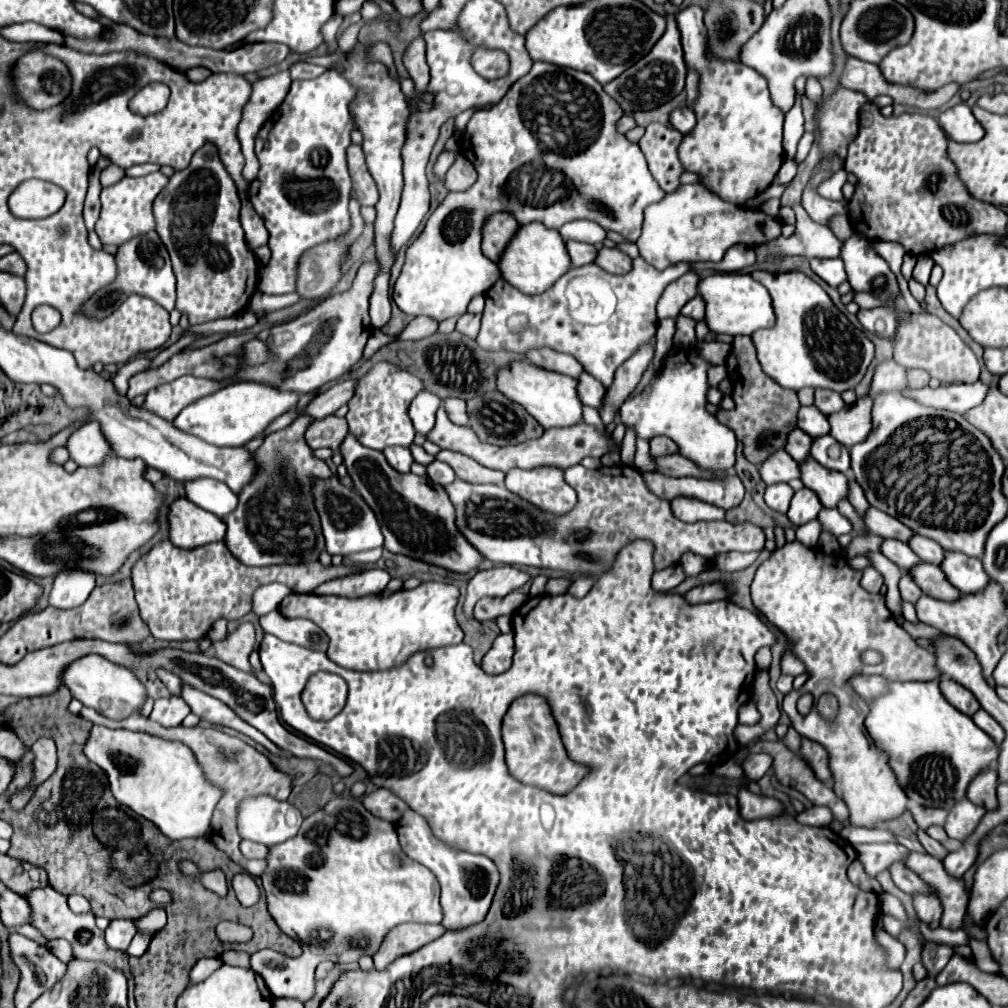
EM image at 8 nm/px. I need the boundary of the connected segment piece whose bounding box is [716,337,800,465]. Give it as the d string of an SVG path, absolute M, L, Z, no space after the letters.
M734 337L732 351L726 359L730 383L732 383L732 399L736 401L734 411L718 411L718 421L730 427L736 433L736 439L744 445L744 457L754 463L762 465L778 449L784 449L788 433L796 429L796 413L800 409L800 401L796 391L784 389L776 385L762 369L756 357L756 347L752 345L750 337Z

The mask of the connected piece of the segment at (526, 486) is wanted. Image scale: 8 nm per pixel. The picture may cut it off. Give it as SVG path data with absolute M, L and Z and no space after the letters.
M536 467L528 471L512 469L506 475L506 487L538 509L556 513L556 517L570 513L578 501L576 493L566 485L562 471L556 467Z

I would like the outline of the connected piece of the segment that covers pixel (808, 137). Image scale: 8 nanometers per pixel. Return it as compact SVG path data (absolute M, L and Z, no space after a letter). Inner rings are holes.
M804 133L804 135L802 135L802 139L800 139L800 143L798 143L796 163L800 163L800 161L804 161L804 159L806 159L808 151L810 151L810 147L812 147L812 141L814 141L814 133Z

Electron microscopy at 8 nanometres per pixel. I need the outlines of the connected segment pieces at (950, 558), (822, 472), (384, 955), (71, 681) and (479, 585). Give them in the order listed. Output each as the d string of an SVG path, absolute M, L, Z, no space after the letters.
M946 553L940 569L946 573L948 581L962 593L978 593L992 581L988 573L984 573L980 559L972 559L962 553Z
M812 457L800 465L800 479L808 489L812 489L820 497L826 509L836 509L840 501L848 499L850 493L848 475L828 471L818 461L812 461Z
M404 923L394 927L384 939L380 951L374 955L374 967L378 971L386 969L398 957L418 951L420 947L438 939L444 931L446 931L444 925L420 925L420 923Z
M88 655L82 657L78 661L74 661L62 677L64 685L72 691L72 695L82 701L86 707L96 709L98 713L102 713L108 719L126 719L132 713L140 711L142 705L148 699L148 691L144 687L144 683L128 669L120 667L120 665L112 665L108 659L104 657L96 657L96 655Z
M500 565L494 569L484 569L478 571L470 581L468 581L468 593L466 593L466 617L474 619L474 603L484 596L504 597L516 589L520 589L524 583L530 581L530 575L510 567L510 565Z

